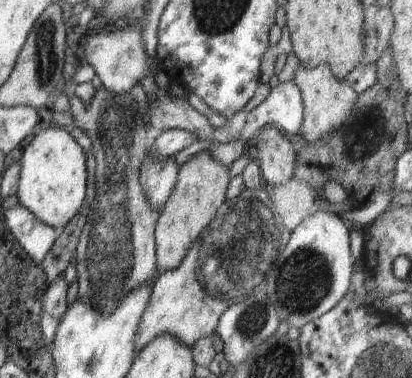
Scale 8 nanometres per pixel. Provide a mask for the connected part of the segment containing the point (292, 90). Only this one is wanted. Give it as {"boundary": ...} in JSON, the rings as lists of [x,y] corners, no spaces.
{"boundary":[[[293,81],[281,82],[258,107],[248,113],[241,139],[250,139],[265,125],[275,125],[290,138],[301,139],[304,104]]]}

